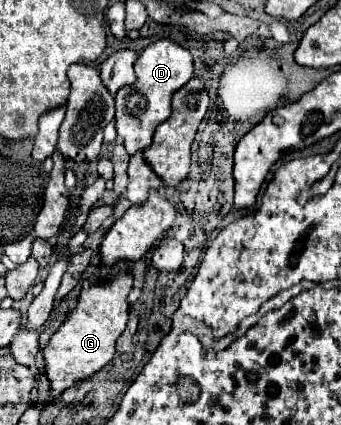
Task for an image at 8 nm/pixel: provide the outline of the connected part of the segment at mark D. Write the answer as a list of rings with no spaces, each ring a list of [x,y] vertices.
[[[159,40],[139,54],[135,62],[135,74],[137,82],[123,86],[115,94],[117,140],[127,148],[129,154],[145,150],[151,144],[157,124],[165,122],[171,116],[171,96],[193,78],[193,58],[183,46],[171,40]]]

